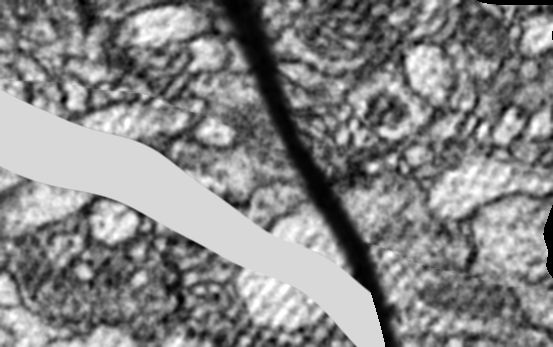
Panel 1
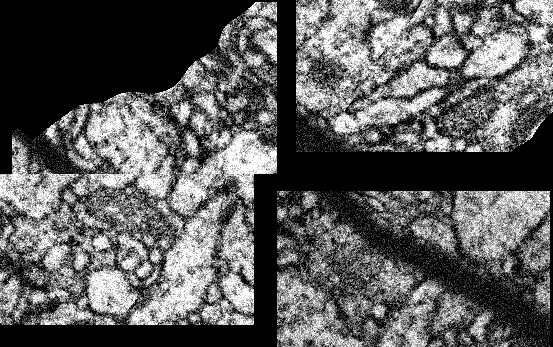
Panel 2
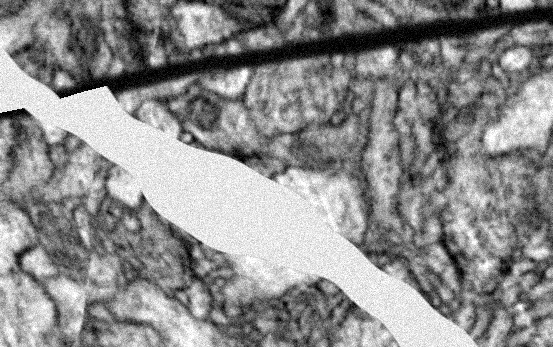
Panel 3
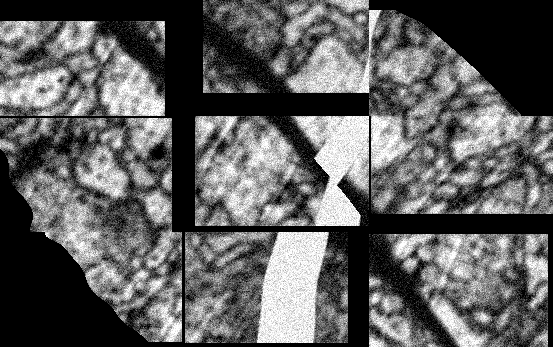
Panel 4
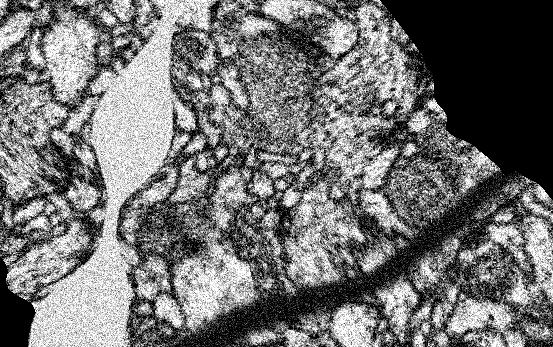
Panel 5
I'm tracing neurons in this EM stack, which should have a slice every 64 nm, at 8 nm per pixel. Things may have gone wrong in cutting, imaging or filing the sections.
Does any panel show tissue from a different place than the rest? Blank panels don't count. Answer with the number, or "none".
none

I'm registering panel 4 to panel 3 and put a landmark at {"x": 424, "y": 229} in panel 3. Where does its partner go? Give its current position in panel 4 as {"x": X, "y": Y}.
{"x": 436, "y": 200}

